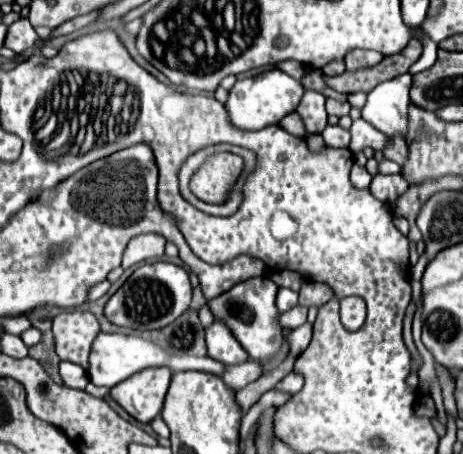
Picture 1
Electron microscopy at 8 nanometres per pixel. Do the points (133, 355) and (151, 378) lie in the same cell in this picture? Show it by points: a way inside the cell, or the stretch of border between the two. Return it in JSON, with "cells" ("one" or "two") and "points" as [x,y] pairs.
{"cells":"two","points":[[110,390],[118,385],[118,383],[123,383],[126,379],[129,379],[132,375],[140,374],[140,371],[154,367],[169,367]]}

